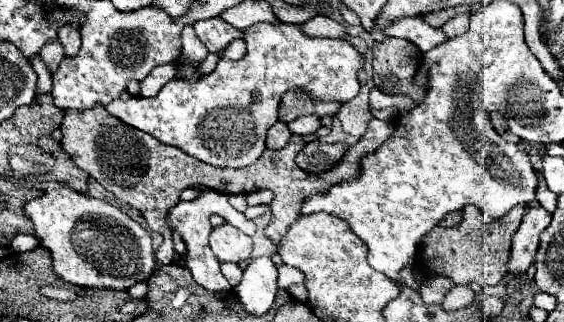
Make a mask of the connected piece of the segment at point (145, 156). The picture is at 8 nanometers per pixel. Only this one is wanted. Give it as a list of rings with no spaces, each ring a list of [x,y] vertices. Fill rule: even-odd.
[[[95,105],[89,111],[65,111],[61,131],[63,131],[61,145],[71,155],[75,165],[87,171],[97,183],[101,183],[117,199],[141,211],[149,229],[161,233],[165,241],[171,241],[171,229],[167,227],[165,217],[167,217],[167,211],[175,203],[179,203],[179,193],[187,187],[203,185],[207,189],[213,189],[225,195],[239,195],[239,193],[247,195],[259,189],[273,191],[271,211],[274,217],[267,226],[265,234],[271,241],[279,243],[281,237],[287,233],[287,229],[301,217],[299,207],[303,205],[303,201],[309,199],[313,193],[327,191],[331,185],[339,181],[353,179],[359,173],[359,157],[367,151],[369,153],[377,151],[393,133],[393,123],[371,119],[367,133],[345,151],[341,161],[331,171],[317,173],[317,175],[307,173],[295,165],[295,155],[305,145],[301,135],[291,135],[289,143],[283,149],[265,149],[263,155],[257,159],[257,163],[249,167],[221,169],[221,167],[201,163],[177,147],[163,145],[149,133],[131,129],[129,125],[111,117],[103,105]]]

